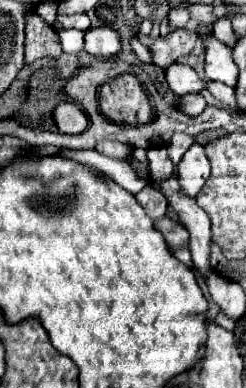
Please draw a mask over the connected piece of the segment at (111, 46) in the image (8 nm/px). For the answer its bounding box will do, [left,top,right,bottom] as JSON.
[84,26,122,58]

